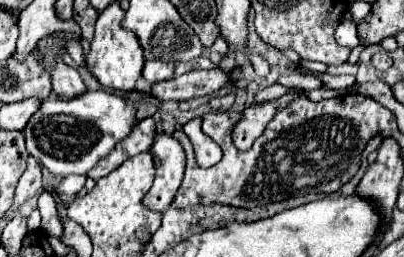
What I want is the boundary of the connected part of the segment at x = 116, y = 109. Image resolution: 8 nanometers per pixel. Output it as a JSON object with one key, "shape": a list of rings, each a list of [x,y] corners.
{"shape":[[[107,90],[83,92],[77,98],[63,100],[49,96],[41,102],[41,108],[29,118],[21,130],[27,142],[27,152],[39,160],[51,174],[87,174],[103,156],[107,156],[117,142],[121,142],[135,126],[137,104],[127,104],[123,96]]]}

